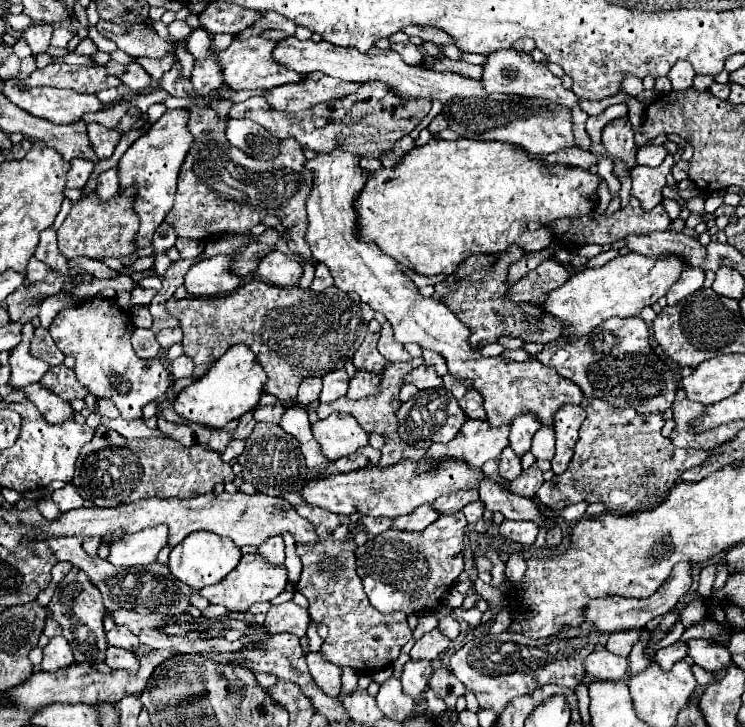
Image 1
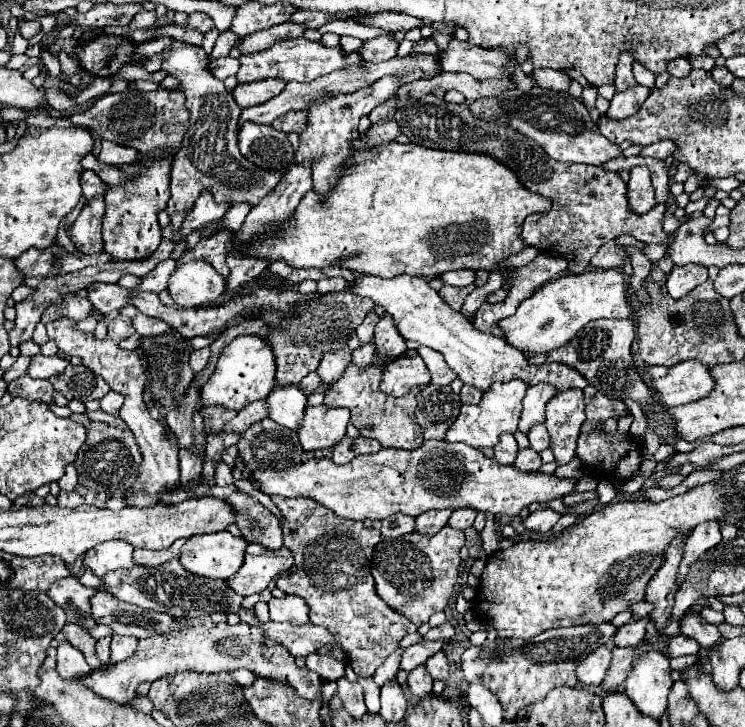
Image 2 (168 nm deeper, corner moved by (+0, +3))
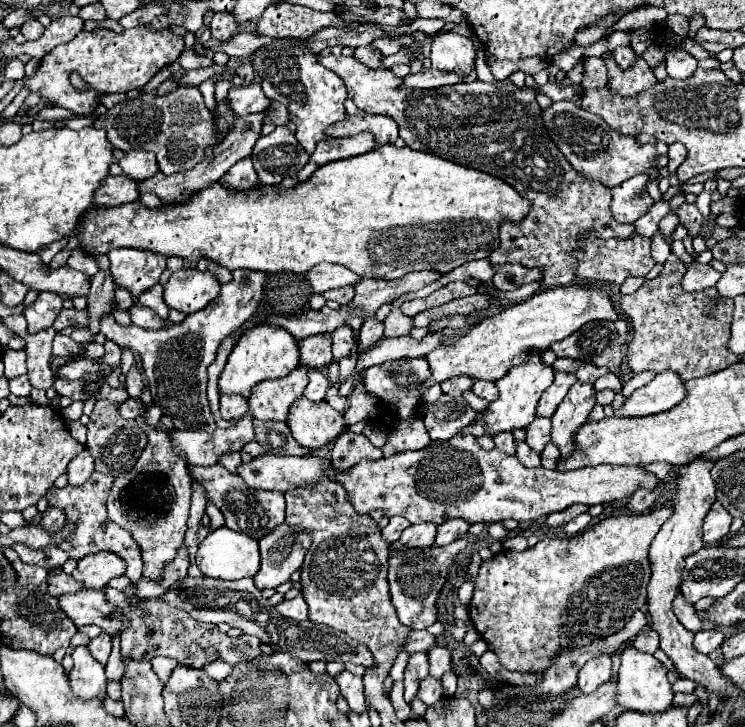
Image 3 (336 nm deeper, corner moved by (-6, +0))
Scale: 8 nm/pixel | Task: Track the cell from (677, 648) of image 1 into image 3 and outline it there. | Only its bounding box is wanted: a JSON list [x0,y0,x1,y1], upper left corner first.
[694,628,726,654]

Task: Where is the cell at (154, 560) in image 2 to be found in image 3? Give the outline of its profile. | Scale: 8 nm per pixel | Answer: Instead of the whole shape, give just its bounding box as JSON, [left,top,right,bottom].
[162,546,188,590]

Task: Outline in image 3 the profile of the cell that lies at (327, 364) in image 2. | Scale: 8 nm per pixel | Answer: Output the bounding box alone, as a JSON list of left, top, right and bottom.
[332,324,354,360]

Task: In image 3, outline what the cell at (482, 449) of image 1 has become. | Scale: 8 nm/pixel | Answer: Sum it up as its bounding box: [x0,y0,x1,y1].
[462,348,554,438]

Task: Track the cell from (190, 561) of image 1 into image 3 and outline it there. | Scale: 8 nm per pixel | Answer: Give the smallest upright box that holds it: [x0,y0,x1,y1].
[196,528,260,580]

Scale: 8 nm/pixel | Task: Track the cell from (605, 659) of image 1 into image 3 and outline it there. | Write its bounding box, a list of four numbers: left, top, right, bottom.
[578,654,612,694]

